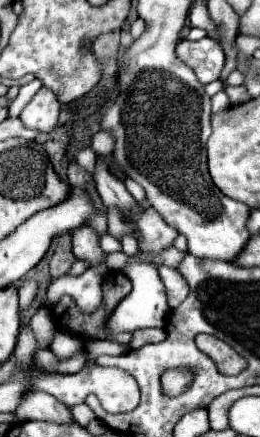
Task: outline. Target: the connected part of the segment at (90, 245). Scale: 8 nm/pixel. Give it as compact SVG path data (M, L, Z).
M82 225L82 229L80 227L76 229L76 249L72 251L78 259L90 261L94 265L102 263L106 257L106 253L100 247L100 235L88 225Z

